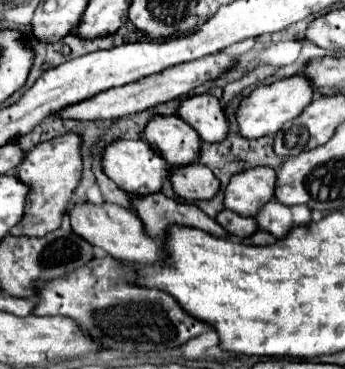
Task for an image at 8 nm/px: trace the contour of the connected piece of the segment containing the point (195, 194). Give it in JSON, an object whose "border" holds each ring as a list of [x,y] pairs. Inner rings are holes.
{"border":[[[188,164],[170,168],[168,180],[172,182],[174,192],[184,200],[206,200],[212,198],[218,190],[218,178],[210,172],[210,168],[202,164]]]}

